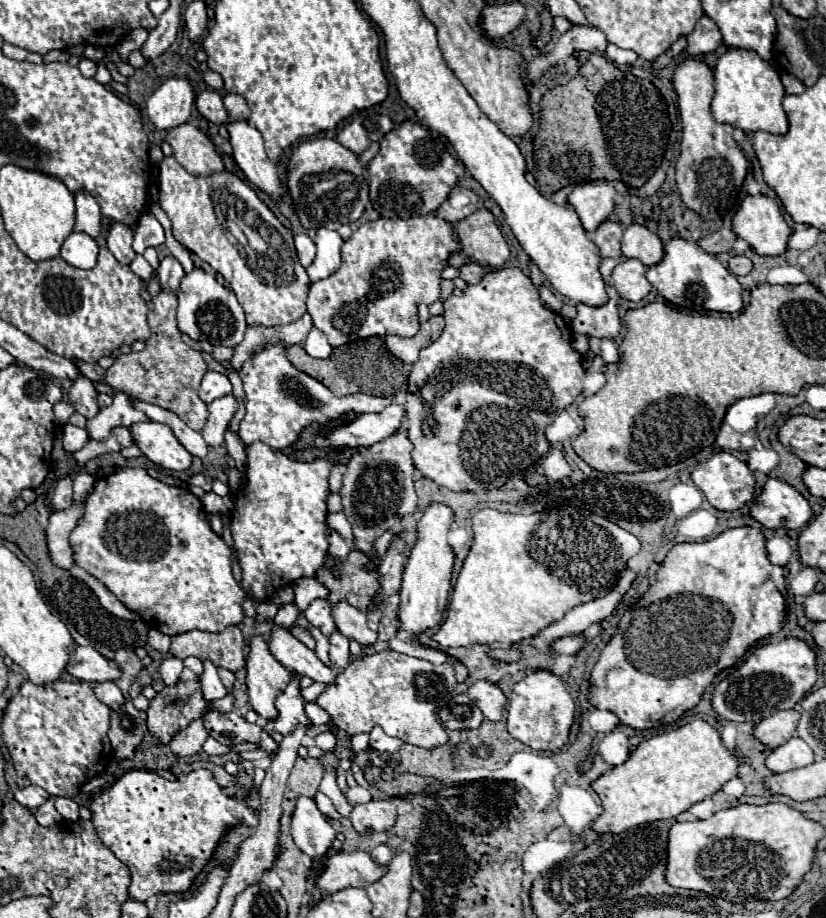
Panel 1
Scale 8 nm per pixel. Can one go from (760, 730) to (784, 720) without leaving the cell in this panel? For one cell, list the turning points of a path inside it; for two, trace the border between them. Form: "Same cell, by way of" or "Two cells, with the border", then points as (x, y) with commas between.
Same cell, by way of (772, 725)

